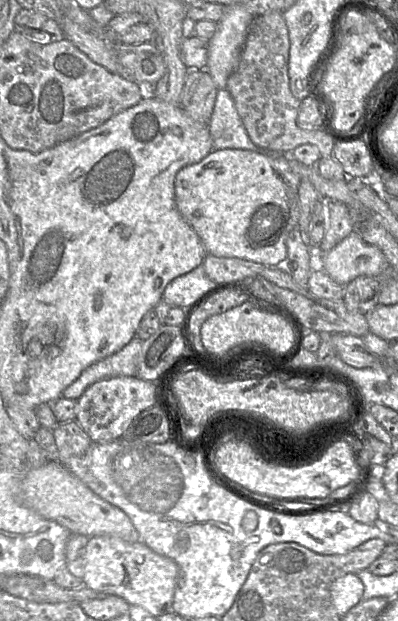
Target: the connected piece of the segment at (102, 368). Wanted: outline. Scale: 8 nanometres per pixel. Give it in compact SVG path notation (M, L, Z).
M134 337L118 352L90 365L69 385L61 397L77 400L92 384L111 377L137 377L137 357L142 340Z

